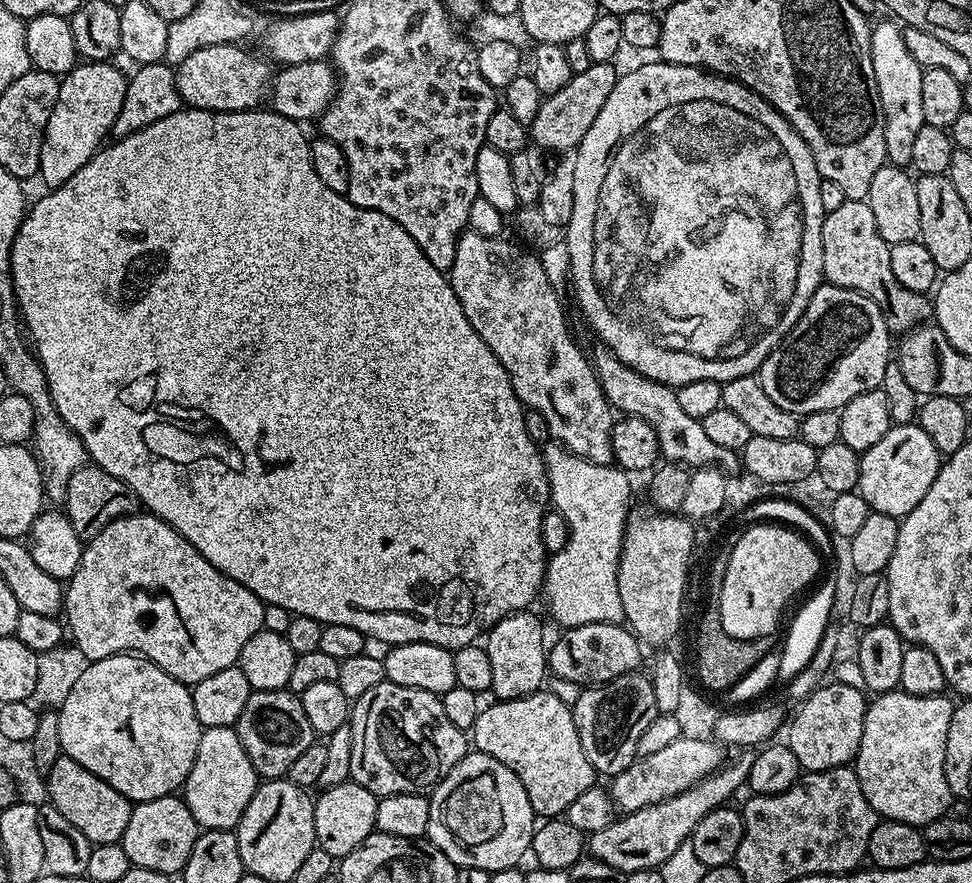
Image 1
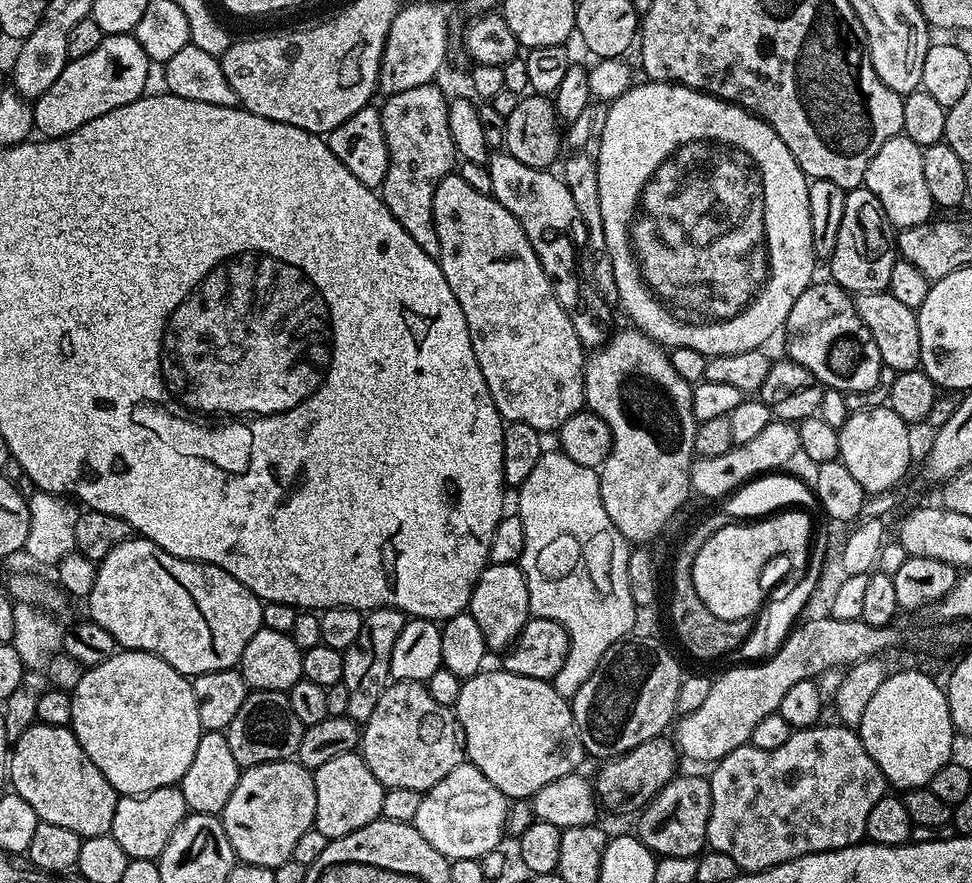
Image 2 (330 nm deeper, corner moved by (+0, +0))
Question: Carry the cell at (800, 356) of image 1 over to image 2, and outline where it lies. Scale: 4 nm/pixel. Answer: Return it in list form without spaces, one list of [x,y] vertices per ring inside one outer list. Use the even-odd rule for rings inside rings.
[[[827,283],[809,284],[808,289],[794,302],[782,329],[784,348],[788,351],[785,352],[787,359],[797,364],[799,368],[814,374],[814,378],[819,380],[825,388],[833,388],[845,394],[853,394],[852,392],[868,394],[879,381],[881,362],[878,346],[858,314],[856,300],[840,284]]]

